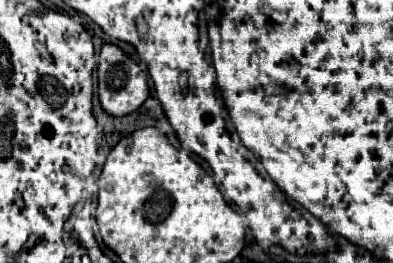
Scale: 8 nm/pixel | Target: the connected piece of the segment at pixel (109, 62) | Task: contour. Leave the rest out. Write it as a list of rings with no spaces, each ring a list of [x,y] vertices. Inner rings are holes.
[[[103,44],[103,48],[101,48],[101,58],[99,58],[99,66],[97,66],[97,84],[99,84],[101,108],[109,116],[117,116],[117,118],[135,112],[149,96],[149,84],[147,84],[145,70],[137,62],[133,62],[115,44]]]

